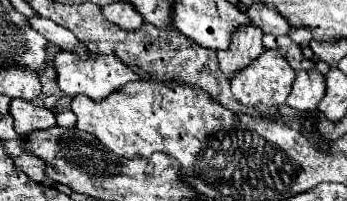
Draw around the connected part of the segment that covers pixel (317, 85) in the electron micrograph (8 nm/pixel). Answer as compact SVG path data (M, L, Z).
M310 70L310 72L296 72L296 80L294 80L294 86L292 86L292 92L286 100L286 106L290 108L298 108L298 112L310 116L322 96L326 94L326 82L324 82L324 76Z

